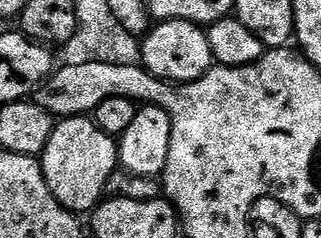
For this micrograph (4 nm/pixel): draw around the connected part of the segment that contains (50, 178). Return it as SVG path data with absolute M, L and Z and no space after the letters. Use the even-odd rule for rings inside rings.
M83 115L61 119L54 126L39 162L51 193L68 211L89 213L101 202L107 181L119 167L117 145L114 136L103 133L92 118Z

